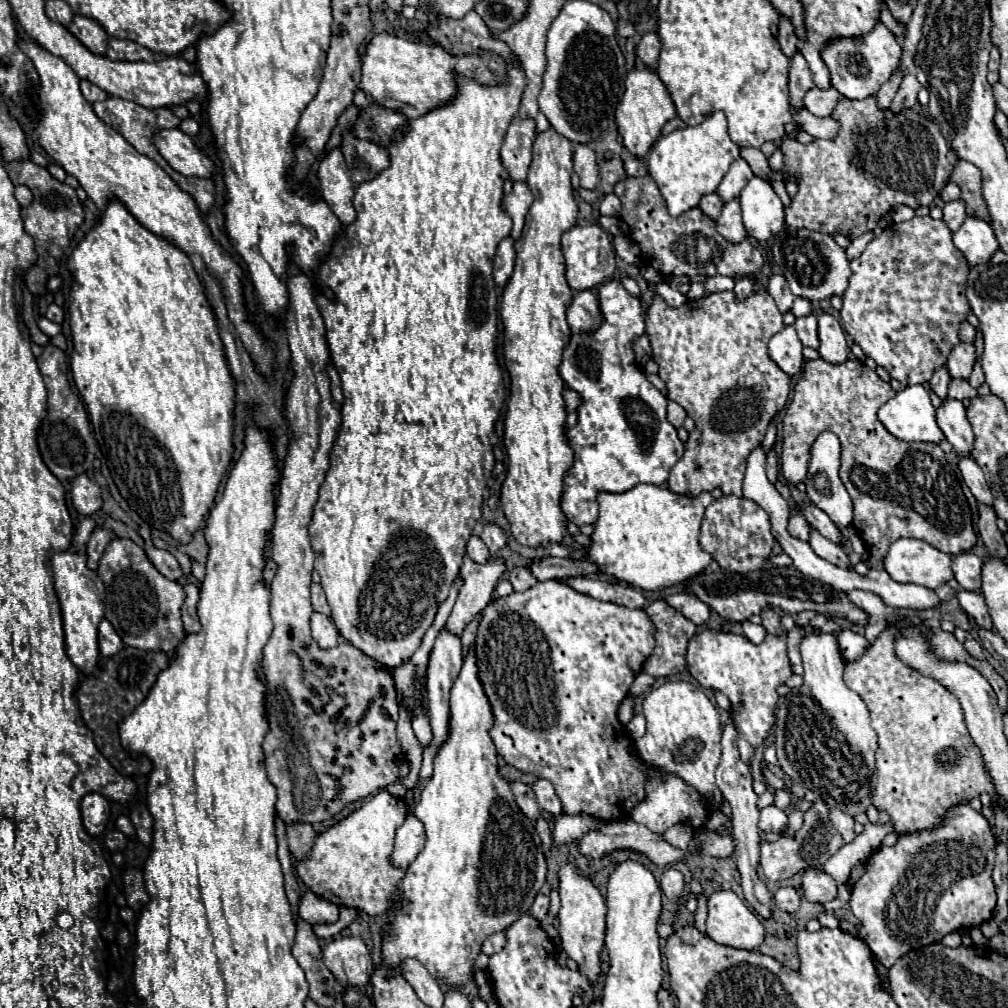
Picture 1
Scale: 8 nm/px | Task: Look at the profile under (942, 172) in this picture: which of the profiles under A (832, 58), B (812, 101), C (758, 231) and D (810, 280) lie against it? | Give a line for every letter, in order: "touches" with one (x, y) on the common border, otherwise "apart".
A: touches (858, 99)
B: touches (834, 107)
C: touches (784, 217)
D: touches (808, 229)

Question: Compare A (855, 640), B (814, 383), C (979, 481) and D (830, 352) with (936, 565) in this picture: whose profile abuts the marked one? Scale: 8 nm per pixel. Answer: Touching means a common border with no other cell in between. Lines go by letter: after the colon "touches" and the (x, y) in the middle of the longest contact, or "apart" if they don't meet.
A: apart
B: touches (917, 539)
C: apart
D: apart

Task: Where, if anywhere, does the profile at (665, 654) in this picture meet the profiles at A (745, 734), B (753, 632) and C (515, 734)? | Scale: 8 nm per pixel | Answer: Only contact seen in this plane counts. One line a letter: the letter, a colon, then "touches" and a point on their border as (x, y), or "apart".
A: touches (686, 648)
B: apart
C: touches (654, 636)

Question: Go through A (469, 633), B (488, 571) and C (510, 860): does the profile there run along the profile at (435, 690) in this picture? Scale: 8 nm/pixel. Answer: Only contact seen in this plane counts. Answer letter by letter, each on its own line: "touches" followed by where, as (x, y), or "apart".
A: touches (462, 646)
B: touches (452, 631)
C: touches (448, 720)

